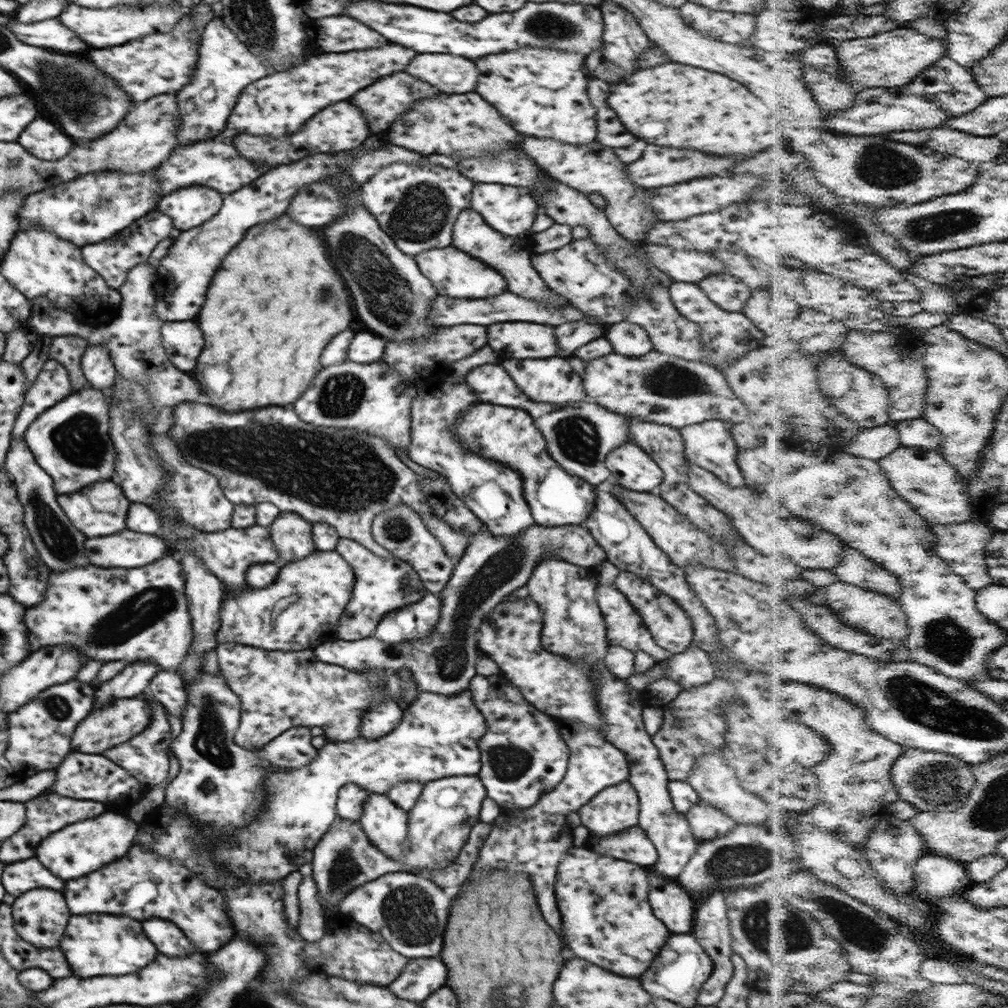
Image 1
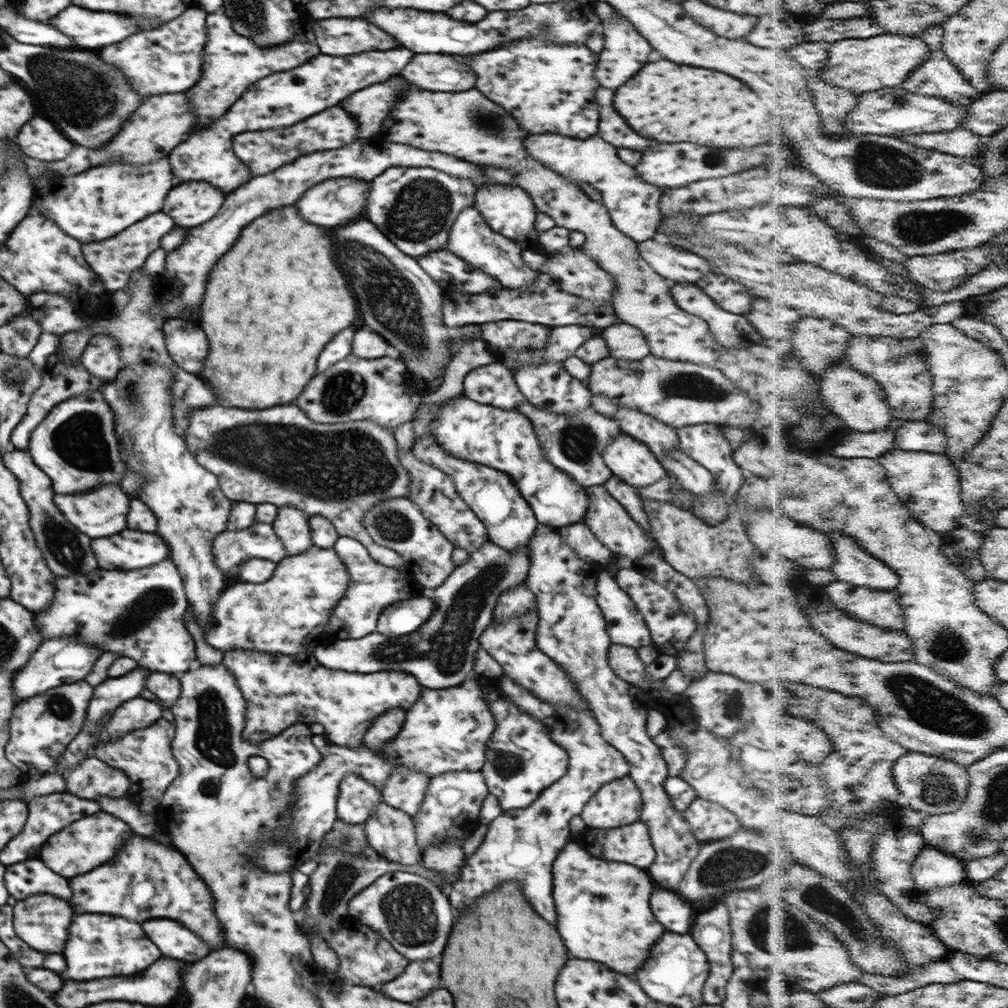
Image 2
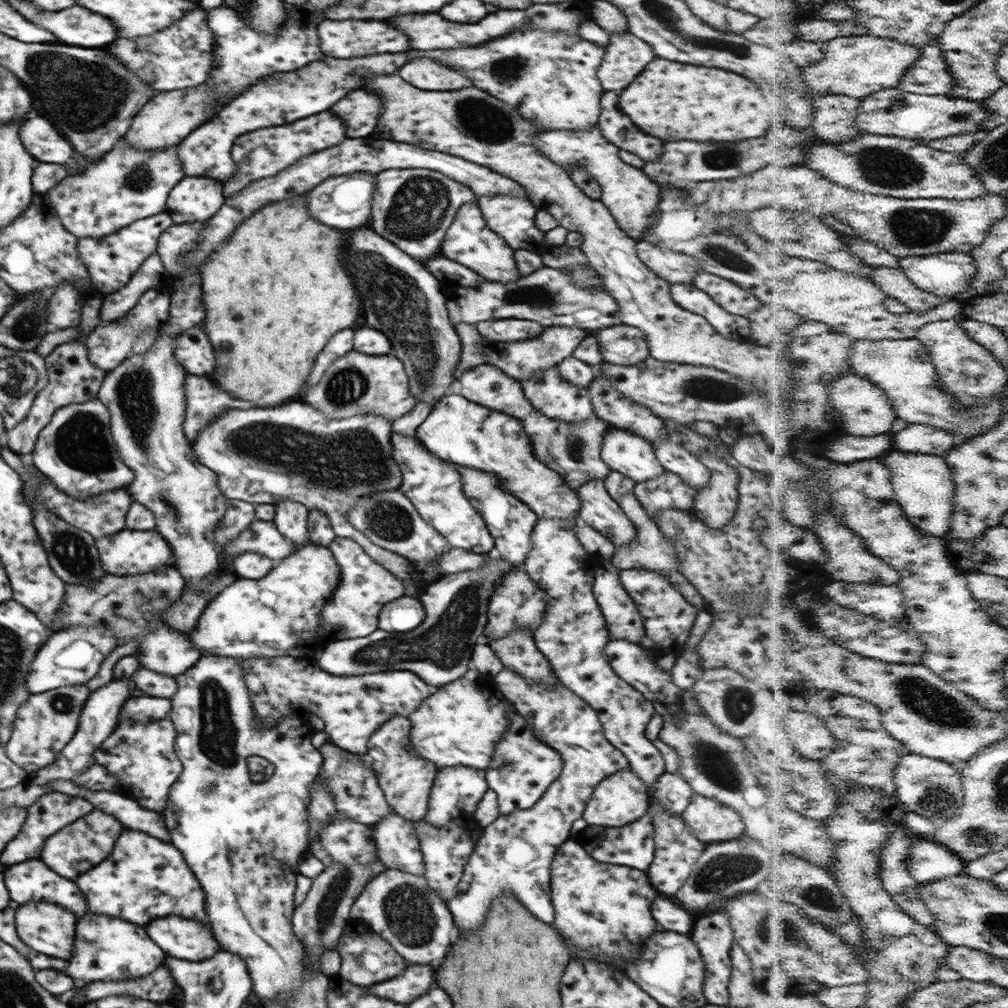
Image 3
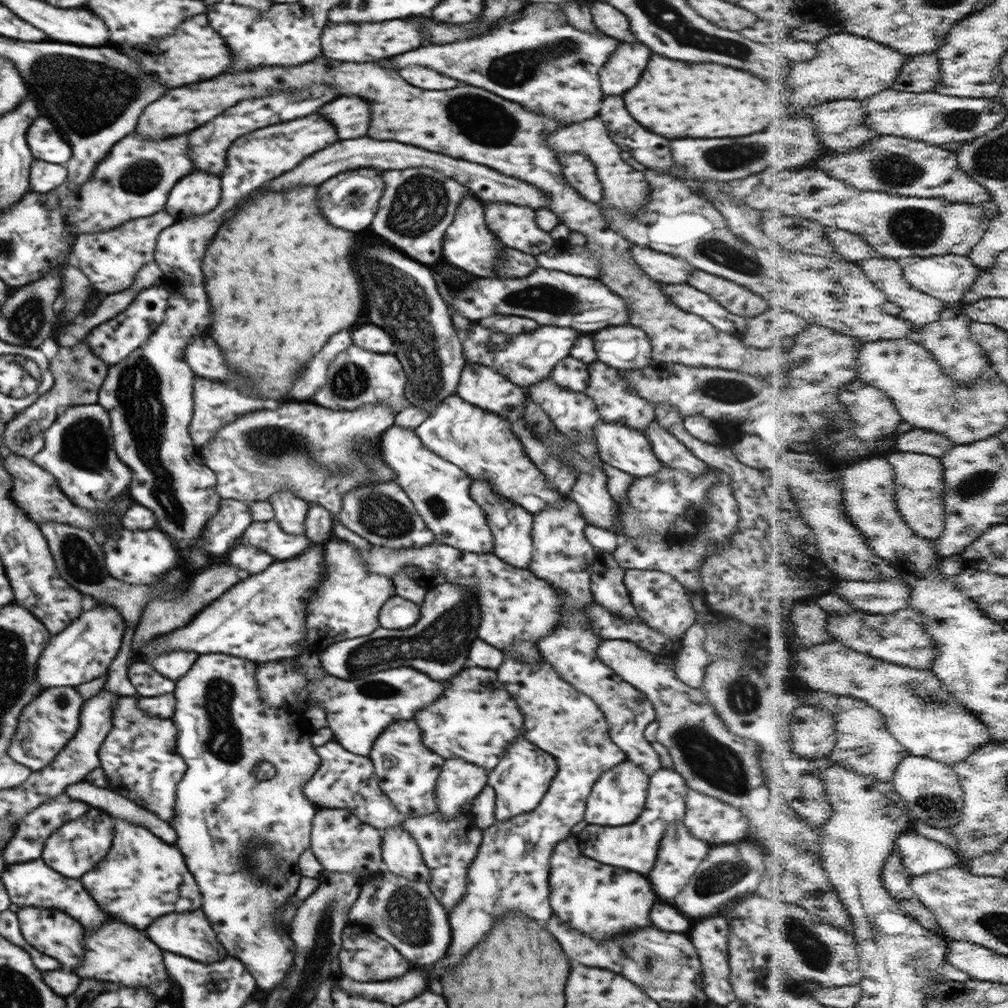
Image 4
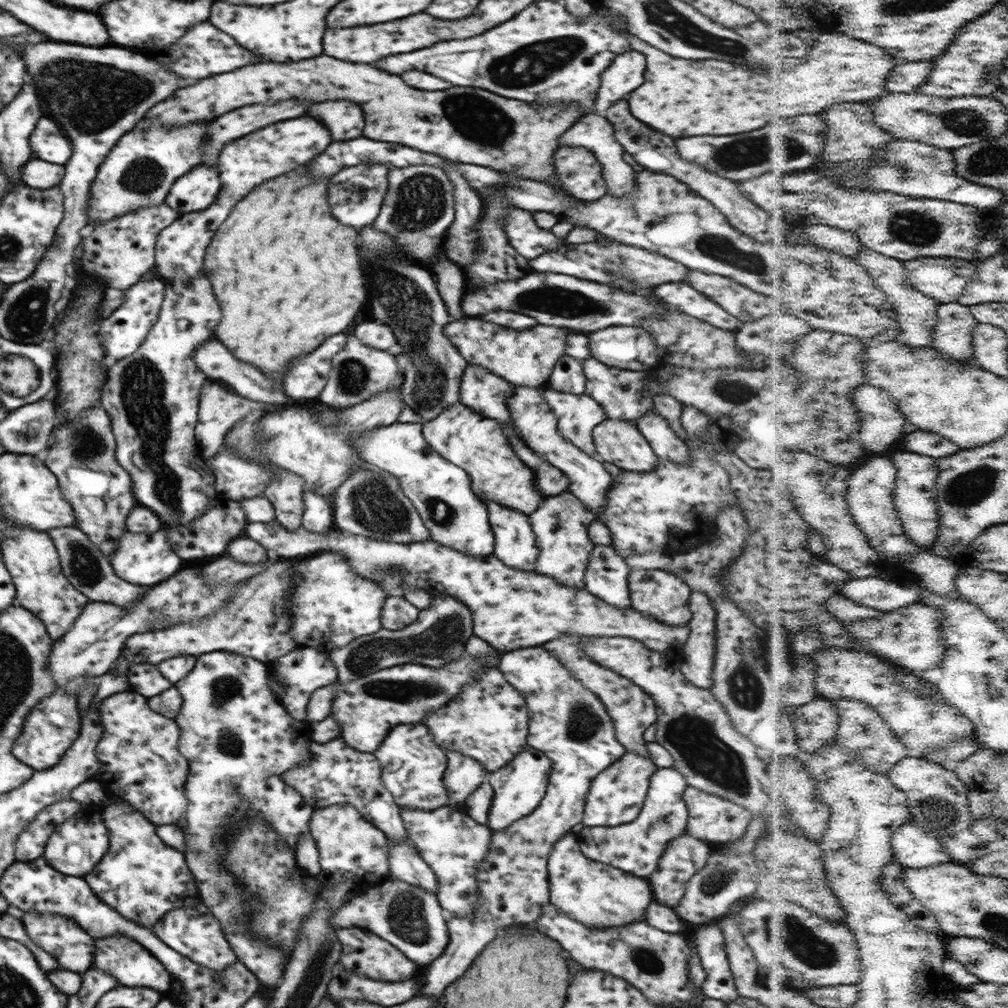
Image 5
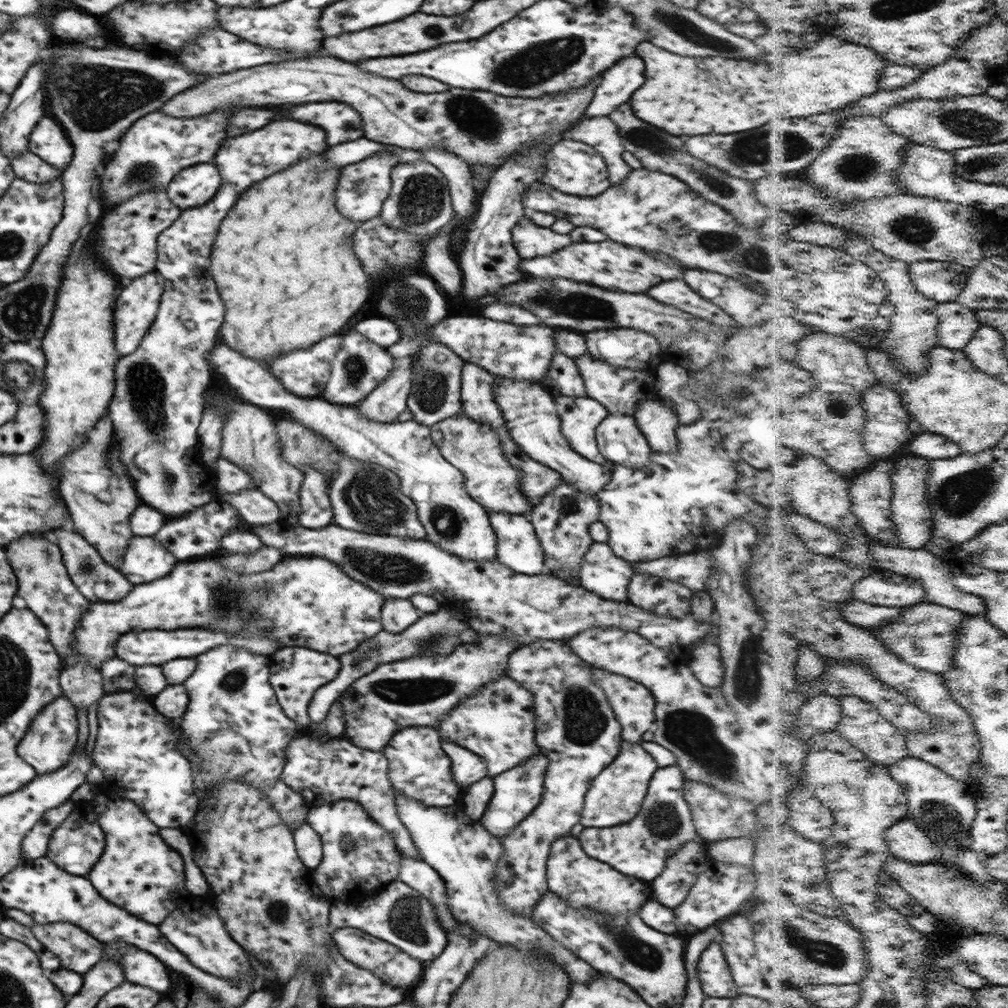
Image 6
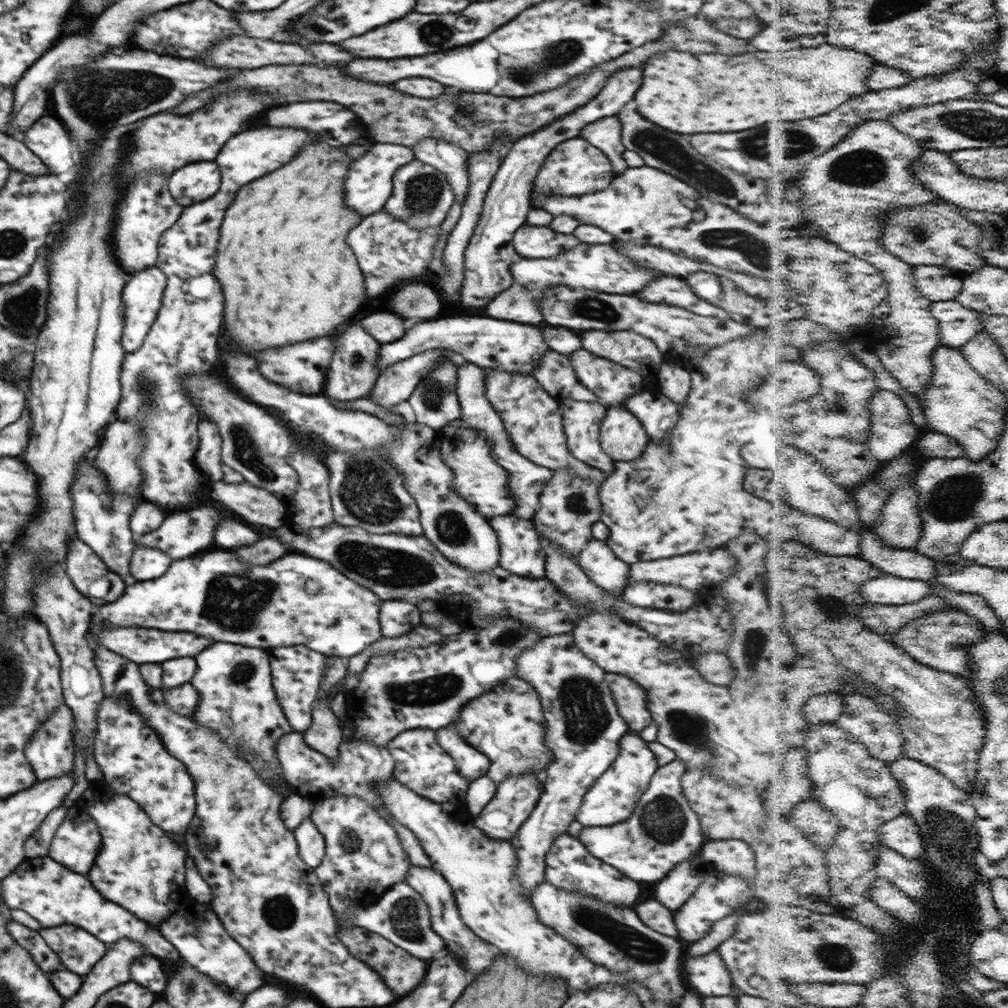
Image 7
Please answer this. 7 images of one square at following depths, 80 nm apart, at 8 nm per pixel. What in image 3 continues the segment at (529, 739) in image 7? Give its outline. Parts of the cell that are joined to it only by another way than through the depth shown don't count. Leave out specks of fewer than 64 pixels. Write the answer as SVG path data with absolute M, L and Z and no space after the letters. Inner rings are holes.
M468 669L458 680L437 687L422 704L407 717L410 721L409 746L418 756L434 763L438 768L466 766L488 768L495 744L507 729L507 716L516 710L499 691L489 673Z

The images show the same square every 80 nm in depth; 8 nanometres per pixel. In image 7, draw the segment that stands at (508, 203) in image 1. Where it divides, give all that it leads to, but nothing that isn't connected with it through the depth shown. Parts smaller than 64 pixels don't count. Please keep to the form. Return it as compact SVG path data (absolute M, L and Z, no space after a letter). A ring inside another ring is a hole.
M524 223L513 232L513 247L518 257L530 259L549 259L574 248L578 238L572 234L558 234L550 227L539 227Z

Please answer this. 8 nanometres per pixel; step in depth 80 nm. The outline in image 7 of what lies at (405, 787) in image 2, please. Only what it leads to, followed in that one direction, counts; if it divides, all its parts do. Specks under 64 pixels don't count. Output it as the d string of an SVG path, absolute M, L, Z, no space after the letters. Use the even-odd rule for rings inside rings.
M424 727L406 730L397 734L386 747L395 762L391 776L418 795L436 803L451 803L466 794L470 782L458 774L454 759L437 743L435 731Z

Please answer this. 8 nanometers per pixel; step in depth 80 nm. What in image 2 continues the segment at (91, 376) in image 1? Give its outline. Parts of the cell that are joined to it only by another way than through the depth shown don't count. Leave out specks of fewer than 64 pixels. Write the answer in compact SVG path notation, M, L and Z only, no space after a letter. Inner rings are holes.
M94 334L81 354L81 364L103 384L114 380L118 372L125 368L120 358L119 342L105 334Z

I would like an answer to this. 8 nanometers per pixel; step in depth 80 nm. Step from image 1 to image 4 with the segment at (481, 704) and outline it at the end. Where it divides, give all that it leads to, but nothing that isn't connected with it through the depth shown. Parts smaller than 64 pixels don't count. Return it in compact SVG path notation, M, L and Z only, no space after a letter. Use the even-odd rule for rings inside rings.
M520 733L505 748L505 755L501 756L497 766L488 771L487 784L495 790L496 820L505 821L533 811L540 804L558 771L557 760L549 752L526 740L524 733Z

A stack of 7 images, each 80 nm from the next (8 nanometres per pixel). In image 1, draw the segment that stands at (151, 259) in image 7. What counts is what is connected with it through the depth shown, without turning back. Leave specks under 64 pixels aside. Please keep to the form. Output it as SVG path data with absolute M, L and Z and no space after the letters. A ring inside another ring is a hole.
M158 210L150 211L130 226L114 233L114 236L108 240L81 247L82 258L106 281L110 288L119 289L125 283L129 270L136 265L148 262L154 247L161 240L168 238L172 229L174 229L173 220L169 216Z

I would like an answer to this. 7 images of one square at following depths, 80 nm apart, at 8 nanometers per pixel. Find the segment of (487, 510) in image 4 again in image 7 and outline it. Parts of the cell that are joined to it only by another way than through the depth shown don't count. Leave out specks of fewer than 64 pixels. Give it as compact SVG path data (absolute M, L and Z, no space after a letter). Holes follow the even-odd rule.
M498 516L489 520L500 546L499 566L522 578L545 578L545 552L532 520L518 516Z

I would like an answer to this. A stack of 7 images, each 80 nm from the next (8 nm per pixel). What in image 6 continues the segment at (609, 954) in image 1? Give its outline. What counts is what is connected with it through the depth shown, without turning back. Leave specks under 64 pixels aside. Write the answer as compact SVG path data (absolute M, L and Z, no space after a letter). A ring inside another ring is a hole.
M570 834L557 838L552 843L547 860L547 883L549 891L557 894L572 908L595 910L610 916L636 914L636 910L650 898L640 879L620 874L610 864L590 858L582 850L579 840Z

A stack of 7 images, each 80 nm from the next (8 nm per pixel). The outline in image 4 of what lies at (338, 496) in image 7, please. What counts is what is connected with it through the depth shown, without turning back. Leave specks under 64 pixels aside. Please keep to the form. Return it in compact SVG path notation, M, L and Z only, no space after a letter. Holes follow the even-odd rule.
M396 479L390 482L371 482L347 492L338 514L338 521L344 528L352 530L354 534L376 547L420 549L436 542L434 534L425 526L413 502L403 488L398 486Z

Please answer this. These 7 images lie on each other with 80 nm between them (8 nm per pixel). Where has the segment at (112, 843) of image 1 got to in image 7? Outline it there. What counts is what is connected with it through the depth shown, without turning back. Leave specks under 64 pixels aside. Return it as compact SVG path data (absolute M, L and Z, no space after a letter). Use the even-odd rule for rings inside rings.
M82 803L72 805L55 832L49 857L72 872L86 876L100 852L102 842L98 825L87 808Z

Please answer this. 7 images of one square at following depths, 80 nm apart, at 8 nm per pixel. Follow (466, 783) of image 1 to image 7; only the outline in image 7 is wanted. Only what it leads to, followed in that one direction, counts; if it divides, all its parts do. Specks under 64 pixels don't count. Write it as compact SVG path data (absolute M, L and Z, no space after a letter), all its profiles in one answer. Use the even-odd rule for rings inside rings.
M446 726L435 731L437 743L454 759L458 774L473 780L487 774L490 760L478 749L472 748L458 733L457 728Z

